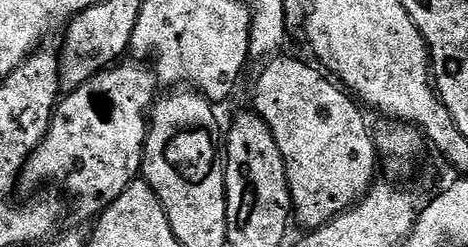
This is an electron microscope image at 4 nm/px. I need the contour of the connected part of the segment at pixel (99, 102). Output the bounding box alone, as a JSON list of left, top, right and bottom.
[23,62,156,220]

